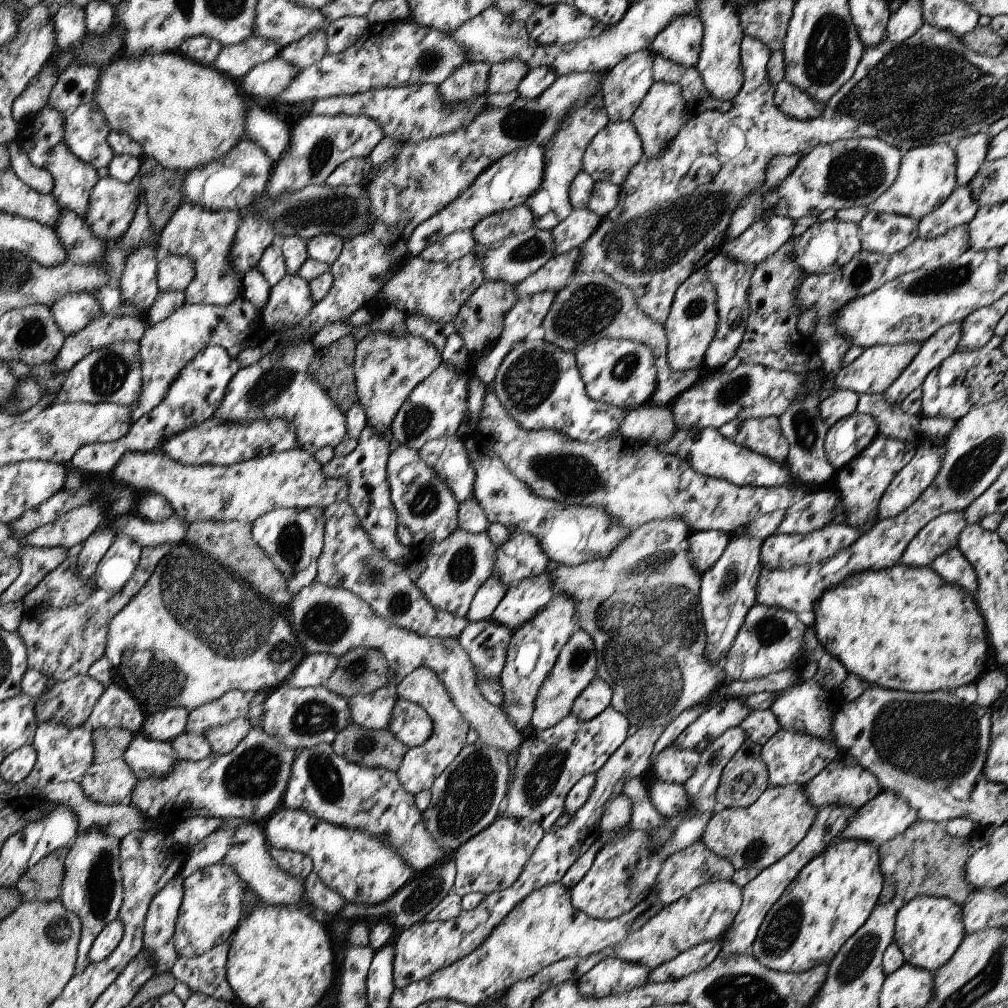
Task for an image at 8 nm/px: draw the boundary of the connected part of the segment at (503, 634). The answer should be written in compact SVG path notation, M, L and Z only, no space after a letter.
M490 618L485 621L470 621L470 624L459 634L460 646L463 646L463 649L467 651L474 661L474 667L480 677L499 680L505 665L507 648L509 647L512 633L509 628L494 622Z

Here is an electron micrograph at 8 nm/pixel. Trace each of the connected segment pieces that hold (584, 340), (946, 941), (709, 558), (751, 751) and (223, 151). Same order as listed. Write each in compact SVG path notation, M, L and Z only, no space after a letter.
M603 272L576 273L568 284L559 290L544 317L544 340L563 351L576 352L601 338L630 339L644 343L656 360L657 383L648 404L670 406L685 390L692 387L707 371L705 366L686 372L675 371L667 361L667 334L665 325L652 320L638 308L632 290L622 286Z
M918 895L898 909L893 942L900 947L906 963L934 973L952 958L964 940L962 905L948 897Z
M720 531L690 532L686 540L689 559L700 576L724 554L731 536Z
M745 739L740 750L724 767L716 791L715 812L732 808L747 807L766 790L769 772L761 757L762 745Z
M180 52L154 53L153 55L142 55L138 59L126 59L125 56L119 55L117 59L113 60L106 67L101 68L97 94L92 101L96 101L99 109L106 115L107 122L110 123L112 131L126 133L130 138L135 139L136 142L141 144L143 147L143 159L160 163L163 167L170 170L193 171L195 168L208 166L211 162L225 157L239 144L242 138L245 138L247 116L244 102L242 102L242 96L238 92L238 86L230 78L226 78L224 74L220 74L218 70L214 70L210 66L204 66L203 63L196 64L196 61L180 54Z

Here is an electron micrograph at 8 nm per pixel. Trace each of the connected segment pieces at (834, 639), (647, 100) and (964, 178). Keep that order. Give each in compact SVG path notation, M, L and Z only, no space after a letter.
M899 563L887 569L878 569L877 571L868 569L854 573L839 585L825 590L822 598L815 602L813 612L815 613L814 628L824 650L837 658L849 673L860 677L868 685L878 685L885 689L908 691L909 693L955 690L959 686L976 683L978 678L992 665L992 646L989 644L988 628L975 602L975 597L961 586L946 582L932 567L914 568Z
M662 82L652 84L630 120L640 137L644 158L655 159L660 157L668 148L668 145L676 138L681 127L690 118L690 113L686 110L685 105L686 102L681 95L680 85Z
M983 130L973 135L965 136L953 145L956 155L957 184L971 184L978 169L986 161L988 147L992 138Z

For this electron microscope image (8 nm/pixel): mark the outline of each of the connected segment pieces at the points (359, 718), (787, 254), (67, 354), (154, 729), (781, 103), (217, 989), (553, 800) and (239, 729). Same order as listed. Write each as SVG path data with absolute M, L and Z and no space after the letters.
M390 684L374 693L350 697L347 702L350 703L351 720L368 729L386 729L397 700L397 687Z
M794 236L790 237L774 254L752 268L747 296L749 317L736 355L742 363L804 375L820 372L823 364L815 343L797 327L801 313L797 305L797 289L808 274L793 261L794 239Z
M102 315L94 319L79 333L66 336L66 344L60 349L54 363L57 373L68 373L76 364L98 349L107 348L112 343L139 342L147 330L142 317Z
M176 707L149 715L144 722L142 733L152 740L171 742L173 738L185 732L189 710Z
M780 81L775 88L774 102L789 117L808 121L819 117L824 112L824 105L813 101L799 87L788 81Z
M223 942L199 957L179 957L170 972L178 981L185 982L192 993L202 993L239 1005L234 991L227 981L227 956L231 942Z
M612 705L589 721L568 715L552 728L534 729L518 750L516 768L509 780L507 795L501 814L514 818L527 818L537 822L547 833L555 831L557 818L563 814L564 803L570 789L584 776L595 774L626 740L629 720Z
M248 717L239 718L224 726L208 730L204 736L211 743L213 752L223 755L232 752L246 738L252 728L251 720Z

